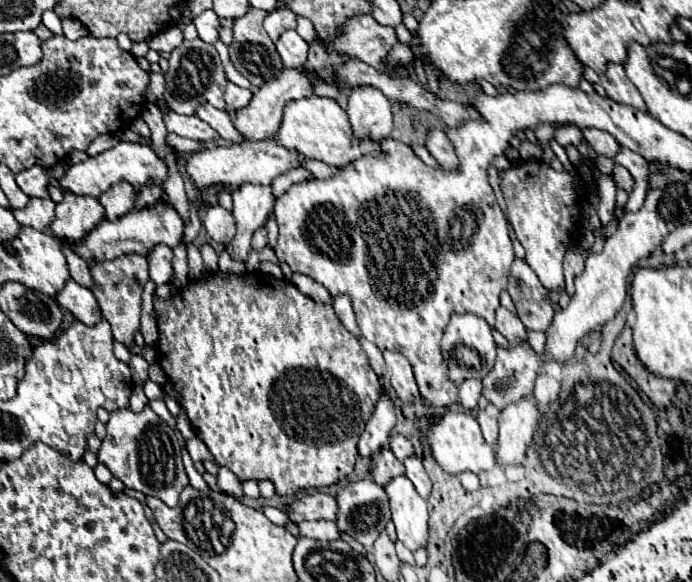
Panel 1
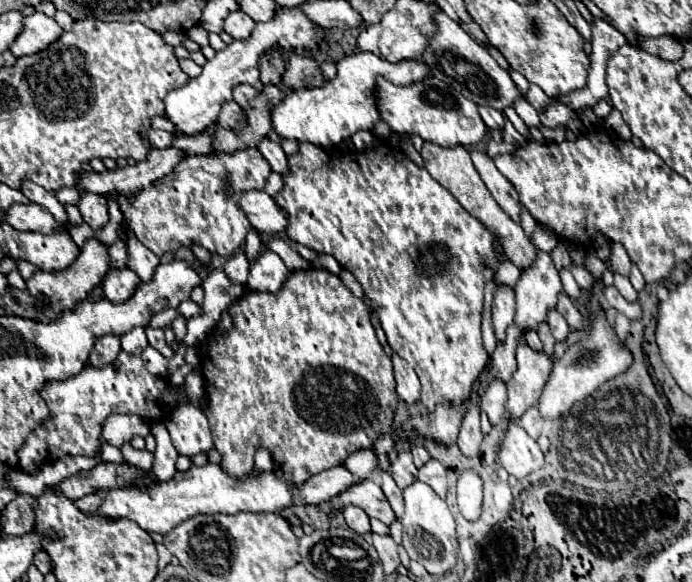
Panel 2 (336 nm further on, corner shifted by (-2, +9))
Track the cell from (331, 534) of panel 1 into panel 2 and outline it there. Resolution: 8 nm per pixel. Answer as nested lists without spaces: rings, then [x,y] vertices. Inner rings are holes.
[[[345,506],[343,508],[343,516],[345,516],[347,526],[351,530],[355,530],[357,534],[365,534],[365,532],[371,530],[369,528],[369,516],[361,508],[357,508],[357,506]]]

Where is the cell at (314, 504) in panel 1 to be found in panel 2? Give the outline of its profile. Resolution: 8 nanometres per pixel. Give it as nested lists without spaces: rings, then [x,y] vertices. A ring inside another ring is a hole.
[[[361,480],[361,482],[349,486],[345,492],[335,496],[333,502],[339,508],[345,508],[347,504],[355,504],[367,516],[377,518],[377,520],[381,520],[385,524],[391,524],[395,520],[395,514],[391,510],[389,502],[385,500],[383,490],[375,482],[371,482],[371,480]]]

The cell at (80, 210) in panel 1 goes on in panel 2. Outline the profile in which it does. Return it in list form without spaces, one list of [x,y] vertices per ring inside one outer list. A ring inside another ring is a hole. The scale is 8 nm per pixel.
[[[15,204],[1,218],[17,230],[31,230],[31,232],[43,232],[43,234],[67,230],[51,216],[51,212],[47,212],[47,208],[39,208],[39,204],[27,204],[27,206]]]

